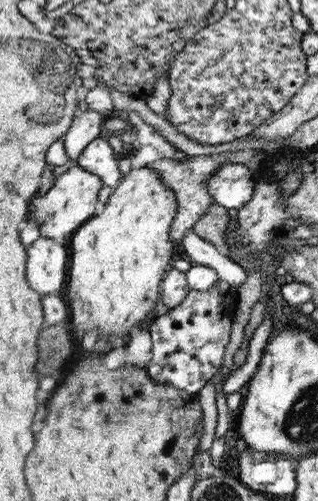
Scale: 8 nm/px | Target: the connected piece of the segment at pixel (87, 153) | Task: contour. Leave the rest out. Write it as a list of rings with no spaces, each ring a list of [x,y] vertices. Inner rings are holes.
[[[96,138],[83,150],[83,154],[77,160],[78,164],[86,167],[88,171],[103,178],[104,184],[111,188],[117,188],[117,182],[121,178],[119,171],[118,157],[108,140]]]

